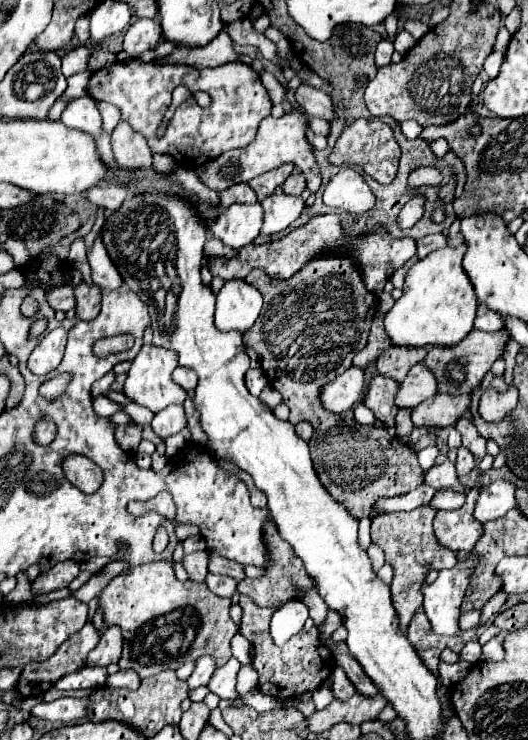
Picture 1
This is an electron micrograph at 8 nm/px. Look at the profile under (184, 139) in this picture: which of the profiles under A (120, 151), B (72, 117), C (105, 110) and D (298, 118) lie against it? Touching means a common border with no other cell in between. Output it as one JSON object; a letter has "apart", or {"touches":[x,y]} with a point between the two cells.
{"A":{"touches":[138,133]},"B":{"touches":[91,97]},"C":{"touches":[114,105]},"D":{"touches":[237,147]}}

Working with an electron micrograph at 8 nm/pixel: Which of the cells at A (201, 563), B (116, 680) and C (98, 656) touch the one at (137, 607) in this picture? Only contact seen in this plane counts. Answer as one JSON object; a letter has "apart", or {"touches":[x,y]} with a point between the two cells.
{"A":{"touches":[196,581]},"B":{"touches":[134,671]},"C":{"touches":[122,638]}}

